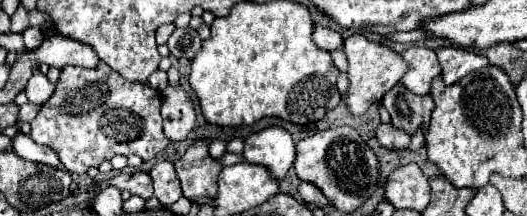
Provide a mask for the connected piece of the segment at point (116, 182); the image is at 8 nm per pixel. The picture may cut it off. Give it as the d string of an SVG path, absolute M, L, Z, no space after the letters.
M119 172L109 180L101 180L101 182L93 182L89 192L99 194L103 188L107 186L115 186L119 190L129 190L133 196L141 196L143 200L149 200L149 174L147 172Z

